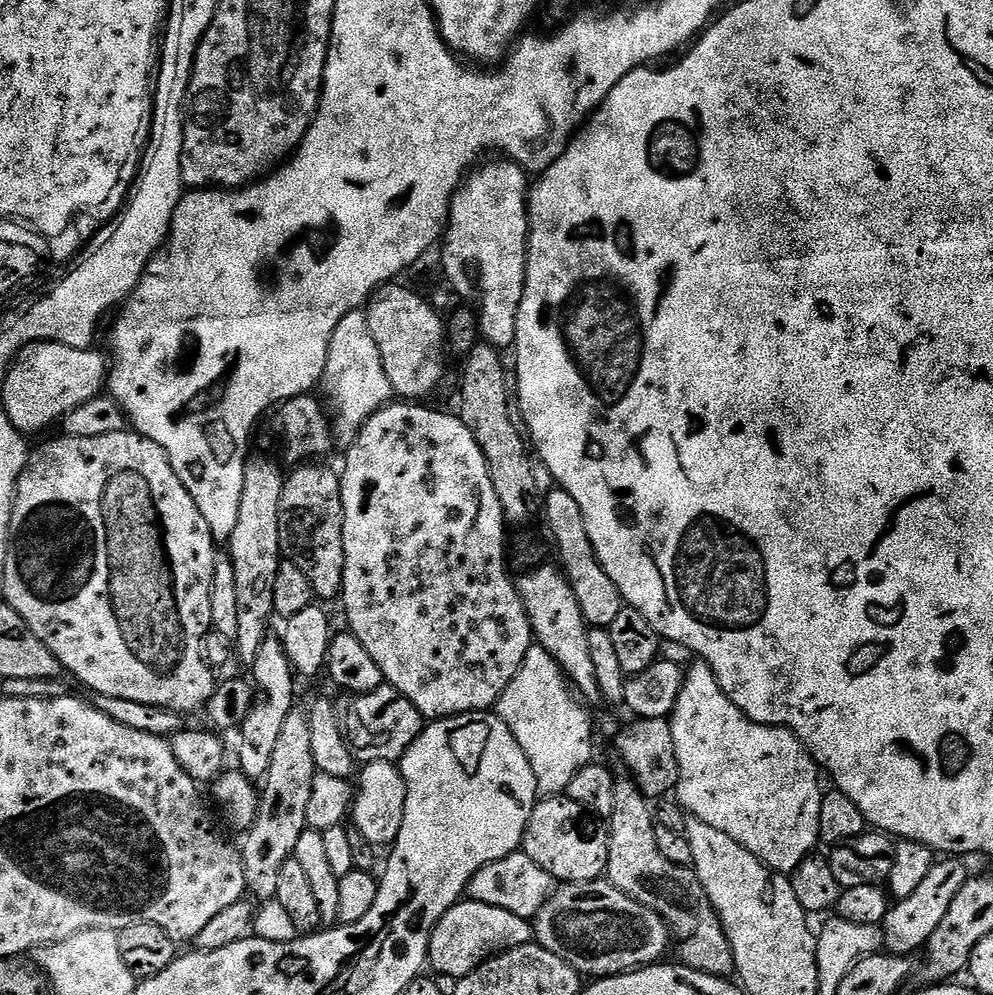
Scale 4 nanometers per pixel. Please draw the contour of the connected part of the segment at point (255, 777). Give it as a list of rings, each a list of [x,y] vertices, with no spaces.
[[[270,634],[264,638],[250,666],[250,672],[252,672],[251,679],[257,692],[253,697],[252,708],[247,712],[246,718],[238,729],[240,742],[238,744],[239,764],[237,765],[245,777],[256,782],[263,779],[269,770],[272,753],[280,737],[284,720],[296,706],[294,702],[296,678],[285,653],[283,641],[277,635],[274,637],[274,634]]]

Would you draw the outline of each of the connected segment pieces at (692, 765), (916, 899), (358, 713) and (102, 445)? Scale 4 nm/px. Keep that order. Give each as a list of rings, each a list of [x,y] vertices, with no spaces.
[[[703,662],[692,663],[696,664],[687,665],[681,693],[678,694],[677,704],[670,715],[672,733],[674,734],[674,754],[678,758],[678,782],[674,789],[675,799],[688,816],[697,816],[702,822],[706,822],[706,826],[714,826],[714,830],[722,830],[722,834],[730,834],[730,838],[734,838],[734,842],[738,842],[746,850],[750,850],[750,854],[760,857],[760,861],[769,870],[791,874],[806,857],[813,855],[815,848],[812,847],[821,843],[820,831],[818,830],[818,814],[822,814],[822,798],[824,797],[822,787],[820,788],[821,769],[791,728],[781,728],[775,724],[759,724],[746,718],[746,714],[742,714],[742,710],[738,710],[738,706],[734,706],[734,702],[730,702],[730,698],[726,698],[722,686],[718,686],[718,678],[714,678],[710,666]]]
[[[940,858],[926,874],[922,886],[910,894],[910,898],[896,900],[889,907],[886,918],[882,925],[882,944],[893,956],[907,956],[912,952],[919,953],[927,945],[930,934],[938,930],[938,922],[946,918],[946,910],[950,910],[950,902],[958,895],[958,890],[970,878],[970,871],[964,865],[965,861],[960,858]]]
[[[385,684],[365,695],[341,695],[335,703],[336,722],[343,733],[353,759],[360,764],[370,761],[399,763],[406,750],[426,727],[425,717],[400,691]]]
[[[125,430],[125,431],[122,431],[122,432],[119,432],[119,433],[118,433],[118,434],[102,434],[102,438],[74,438],[74,437],[73,437],[73,436],[65,436],[65,435],[63,435],[63,434],[60,434],[60,435],[57,435],[57,436],[58,436],[58,438],[57,438],[57,440],[48,440],[48,441],[46,441],[46,442],[45,442],[45,444],[44,444],[44,445],[42,445],[42,446],[41,446],[41,448],[40,448],[40,449],[38,449],[38,450],[37,450],[37,452],[36,452],[36,449],[35,449],[35,451],[33,451],[33,452],[32,452],[32,453],[31,453],[31,455],[29,455],[29,458],[28,458],[28,465],[26,465],[26,467],[24,467],[24,472],[23,472],[23,473],[22,473],[22,474],[21,474],[21,475],[20,475],[20,481],[19,481],[19,482],[18,482],[18,483],[16,483],[16,494],[15,494],[15,497],[14,497],[14,499],[13,499],[13,502],[12,502],[12,517],[11,517],[11,518],[10,518],[10,526],[9,526],[9,527],[8,527],[8,553],[7,553],[7,554],[6,554],[6,566],[5,566],[5,567],[4,567],[4,569],[3,569],[3,570],[2,570],[2,576],[4,576],[4,596],[3,596],[3,599],[4,599],[4,600],[5,600],[5,601],[6,601],[6,603],[7,603],[7,604],[9,604],[9,605],[10,605],[10,607],[11,607],[11,608],[12,608],[12,609],[13,609],[13,610],[15,610],[15,612],[16,612],[16,613],[18,613],[18,615],[19,615],[19,616],[21,616],[21,617],[22,617],[22,618],[23,618],[23,620],[24,620],[24,621],[25,621],[25,622],[26,622],[26,626],[27,626],[27,627],[28,627],[28,629],[30,629],[30,631],[31,631],[31,632],[33,632],[33,633],[34,633],[34,634],[35,634],[35,636],[37,636],[37,637],[38,637],[38,639],[40,639],[40,641],[41,641],[41,642],[43,642],[43,644],[45,644],[45,646],[47,646],[47,647],[48,647],[48,649],[49,649],[49,650],[50,650],[50,654],[54,654],[54,658],[58,658],[58,662],[59,662],[59,663],[60,663],[60,667],[61,667],[61,669],[63,669],[63,671],[64,671],[64,672],[65,672],[65,673],[67,673],[67,672],[69,672],[69,674],[70,674],[70,675],[72,675],[72,676],[73,676],[73,678],[74,678],[74,679],[76,679],[76,680],[81,680],[81,682],[82,682],[82,683],[84,683],[84,684],[85,684],[85,686],[86,686],[86,687],[88,687],[88,688],[89,688],[89,690],[90,690],[90,691],[89,691],[89,693],[92,693],[92,694],[95,694],[95,695],[97,695],[97,696],[109,696],[109,697],[110,697],[110,698],[130,698],[130,702],[142,702],[142,703],[143,703],[143,704],[149,704],[149,705],[150,705],[150,706],[158,706],[158,707],[159,707],[159,708],[165,708],[165,709],[166,709],[166,710],[170,710],[170,711],[171,711],[171,712],[179,712],[179,713],[181,713],[181,714],[187,714],[187,712],[196,712],[196,713],[199,713],[199,712],[200,712],[200,711],[201,711],[201,709],[203,709],[203,707],[204,707],[204,705],[205,705],[205,704],[207,704],[207,703],[208,703],[208,700],[209,700],[209,699],[210,699],[210,698],[211,698],[211,696],[212,696],[212,692],[213,692],[213,690],[214,690],[214,689],[216,689],[216,685],[217,685],[217,683],[218,683],[218,680],[217,680],[217,677],[216,677],[216,678],[214,678],[214,677],[212,677],[212,674],[214,674],[214,672],[213,672],[213,669],[212,669],[212,668],[211,668],[211,667],[209,667],[209,664],[208,664],[208,663],[207,663],[207,661],[206,661],[206,660],[205,660],[205,659],[204,659],[204,649],[203,649],[203,648],[201,648],[201,644],[202,644],[202,642],[203,642],[203,640],[204,640],[204,636],[205,636],[205,635],[207,635],[207,633],[208,633],[208,632],[209,632],[209,631],[210,631],[210,629],[211,629],[211,627],[212,627],[212,624],[211,624],[211,584],[212,584],[212,579],[213,579],[213,578],[214,578],[214,572],[215,572],[215,564],[216,564],[216,560],[217,560],[217,557],[218,557],[218,551],[216,551],[216,548],[218,548],[218,544],[217,544],[217,541],[215,541],[215,540],[213,540],[213,539],[212,539],[212,531],[211,531],[211,530],[210,530],[210,526],[206,526],[206,518],[202,518],[202,514],[201,514],[201,513],[200,513],[200,511],[199,511],[199,510],[198,510],[198,506],[194,506],[194,498],[190,498],[190,494],[189,494],[189,493],[188,493],[188,491],[187,491],[187,490],[186,490],[186,486],[182,486],[182,482],[181,482],[181,481],[180,481],[180,479],[179,479],[179,478],[178,478],[178,474],[174,474],[174,470],[173,470],[173,469],[172,469],[172,467],[171,467],[171,466],[170,466],[170,462],[169,462],[169,461],[168,461],[168,455],[166,455],[166,454],[165,454],[165,453],[164,453],[164,451],[163,451],[163,450],[162,450],[162,446],[158,446],[158,445],[157,445],[157,444],[155,444],[155,443],[154,443],[154,442],[150,442],[150,441],[149,441],[149,440],[147,440],[147,439],[146,439],[146,438],[145,438],[145,437],[144,437],[144,436],[142,436],[142,435],[140,435],[140,433],[139,433],[139,432],[137,432],[137,431],[135,431],[135,430]]]

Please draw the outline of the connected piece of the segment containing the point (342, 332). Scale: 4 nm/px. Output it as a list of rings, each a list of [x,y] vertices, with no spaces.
[[[361,309],[348,312],[346,318],[338,322],[330,338],[323,388],[325,396],[323,399],[330,409],[330,423],[335,443],[339,447],[341,444],[341,449],[344,450],[352,445],[361,425],[393,399],[394,393],[386,376],[385,367],[382,366],[377,342],[370,332],[367,315]]]

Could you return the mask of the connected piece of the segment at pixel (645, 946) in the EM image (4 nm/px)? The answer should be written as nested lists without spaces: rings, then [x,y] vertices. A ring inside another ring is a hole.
[[[601,878],[581,884],[561,883],[534,918],[534,940],[550,950],[550,954],[558,954],[558,958],[570,962],[570,966],[574,966],[585,977],[603,978],[619,976],[621,972],[631,972],[663,961],[664,951],[670,948],[670,929],[658,913],[634,902],[634,898],[622,894],[622,890]]]

